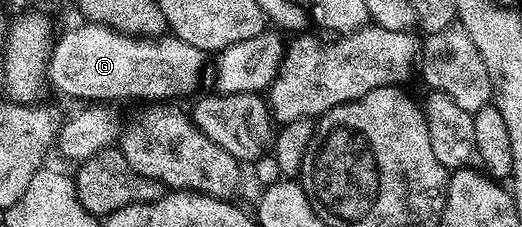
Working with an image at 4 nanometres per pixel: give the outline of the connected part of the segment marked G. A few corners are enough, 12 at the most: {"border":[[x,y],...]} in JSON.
{"border":[[102,24],[54,39],[46,81],[116,104],[189,87],[204,51]]}

